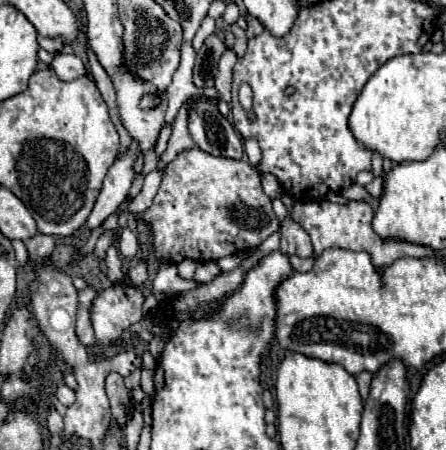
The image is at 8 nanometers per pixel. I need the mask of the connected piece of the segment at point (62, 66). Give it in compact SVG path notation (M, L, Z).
M65 53L55 55L55 61L51 63L51 69L63 81L73 81L73 79L89 75L87 69L85 69L85 65L83 65L83 61L77 55L65 55Z

